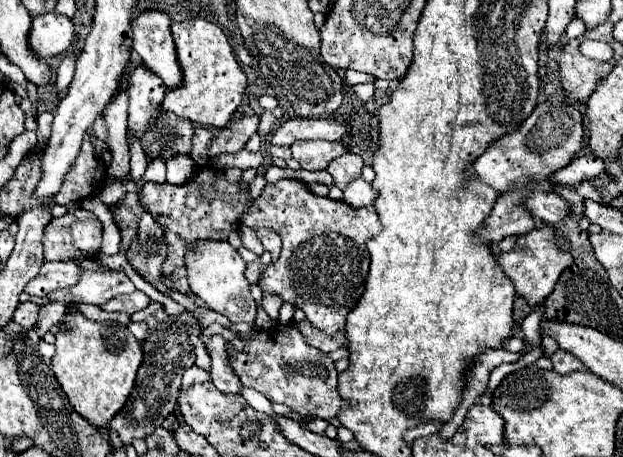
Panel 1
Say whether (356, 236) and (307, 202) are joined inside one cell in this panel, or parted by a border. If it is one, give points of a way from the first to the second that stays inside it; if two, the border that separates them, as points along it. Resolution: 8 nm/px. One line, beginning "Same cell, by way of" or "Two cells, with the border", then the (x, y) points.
Same cell, by way of (329, 224)

